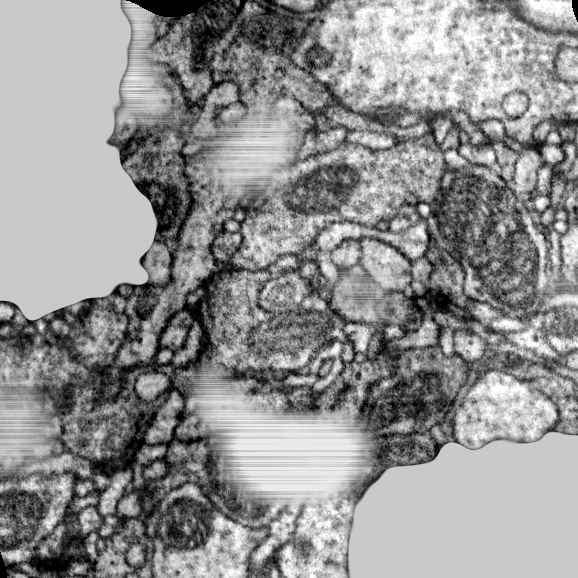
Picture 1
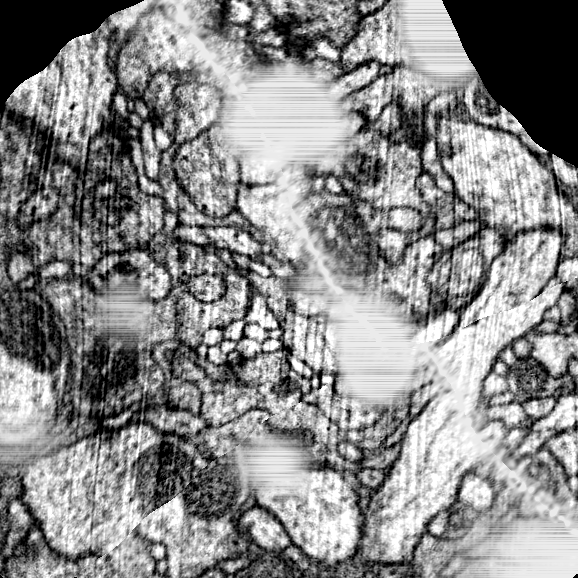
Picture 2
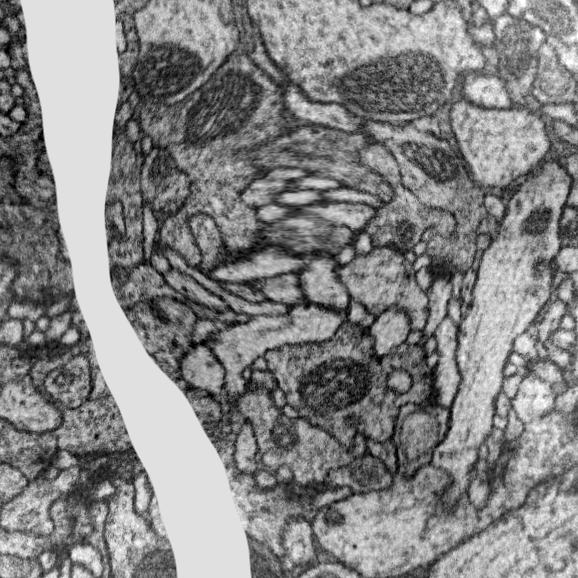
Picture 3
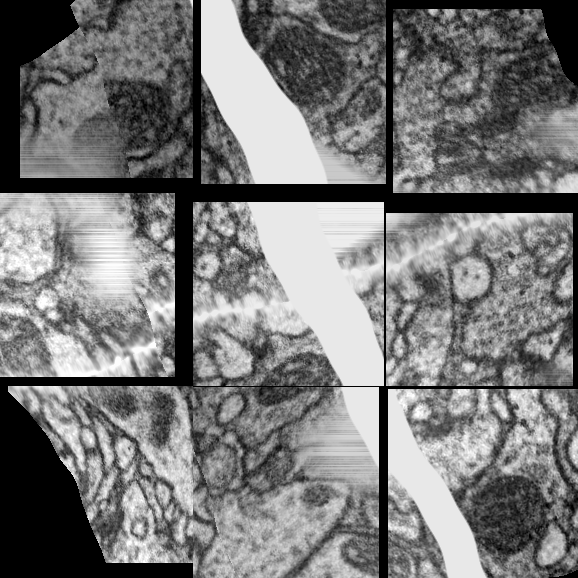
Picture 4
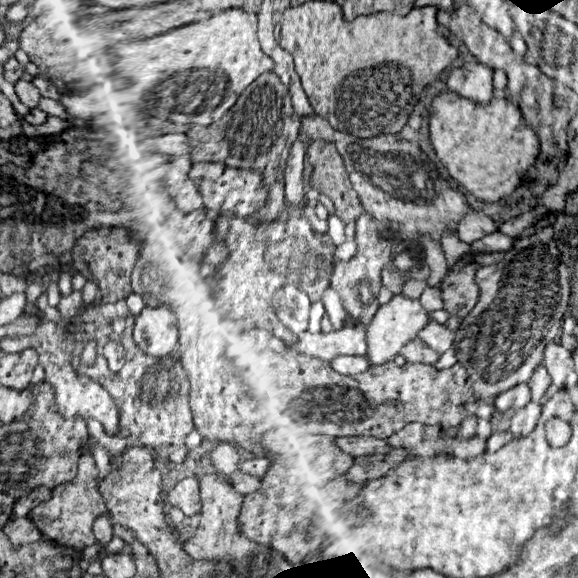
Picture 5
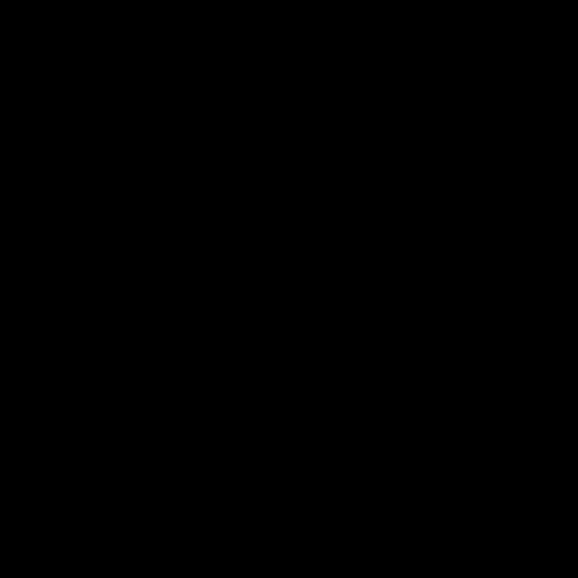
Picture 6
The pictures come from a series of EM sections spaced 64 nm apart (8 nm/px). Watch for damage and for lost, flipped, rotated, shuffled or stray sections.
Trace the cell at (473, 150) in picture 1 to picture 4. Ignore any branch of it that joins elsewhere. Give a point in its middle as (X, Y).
(163, 493)

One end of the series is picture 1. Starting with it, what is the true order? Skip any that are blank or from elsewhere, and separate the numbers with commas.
1, 5, 4, 3, 2

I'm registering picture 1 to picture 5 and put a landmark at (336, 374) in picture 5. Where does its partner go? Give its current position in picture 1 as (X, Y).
(320, 225)

